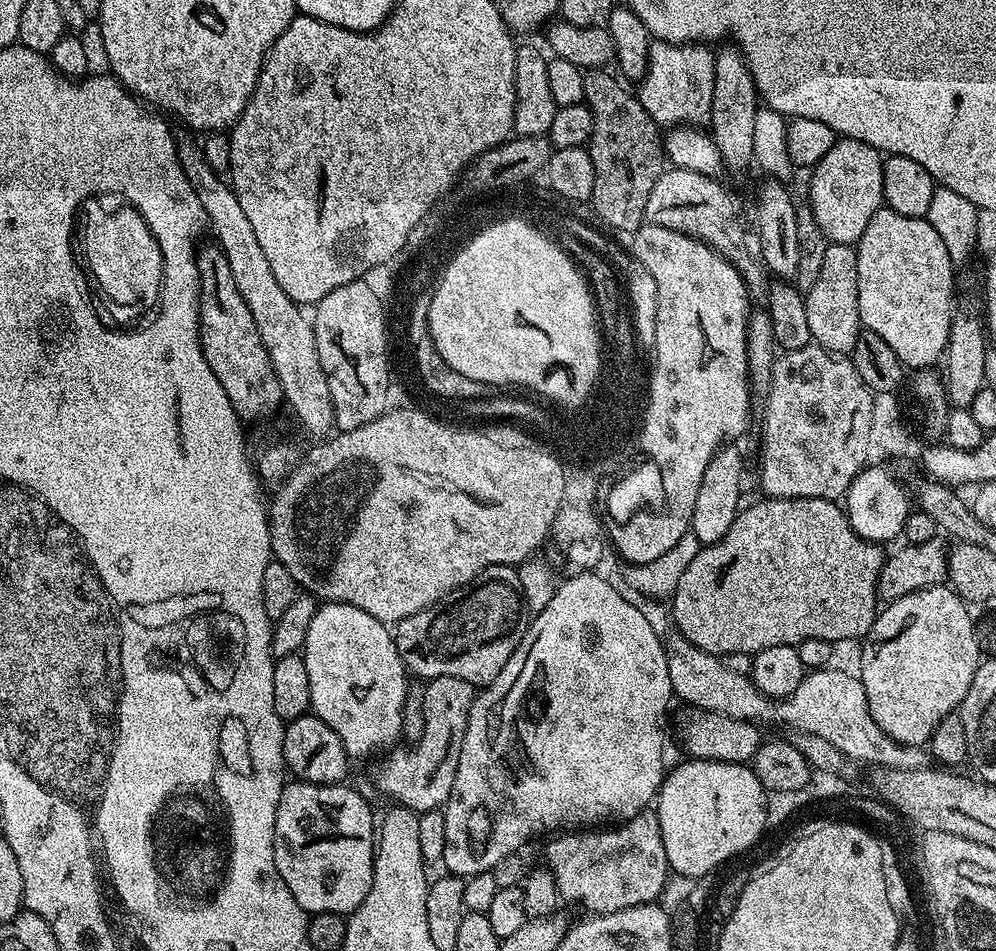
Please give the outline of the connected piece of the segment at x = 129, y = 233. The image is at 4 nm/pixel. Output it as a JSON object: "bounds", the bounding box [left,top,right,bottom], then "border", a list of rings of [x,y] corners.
{"bounds":[74,198,164,326],"border":[[[89,198],[79,209],[78,223],[74,228],[74,252],[91,295],[98,304],[100,299],[99,307],[104,307],[117,320],[117,325],[128,326],[131,325],[128,324],[131,320],[138,319],[143,312],[151,313],[157,307],[160,298],[160,277],[164,271],[164,256],[154,234],[135,208],[120,206],[124,208],[118,209],[117,212],[107,212],[100,204],[103,203],[99,199]]]}

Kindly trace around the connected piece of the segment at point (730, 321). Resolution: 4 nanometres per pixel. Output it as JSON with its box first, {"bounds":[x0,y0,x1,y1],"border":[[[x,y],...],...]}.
{"bounds":[602,222,754,564],"border":[[[645,222],[631,233],[630,240],[630,250],[639,254],[640,259],[648,264],[660,286],[660,322],[657,333],[660,363],[652,385],[652,402],[648,409],[647,428],[644,428],[644,444],[662,466],[662,478],[668,492],[664,498],[670,504],[668,514],[662,514],[664,518],[650,518],[644,516],[644,494],[628,494],[628,488],[608,488],[608,501],[605,504],[603,501],[602,508],[606,513],[606,536],[611,547],[612,544],[616,547],[622,561],[640,564],[644,560],[665,554],[668,545],[678,542],[691,529],[694,498],[698,498],[702,474],[706,474],[706,466],[710,466],[710,458],[714,458],[719,448],[735,441],[735,436],[740,436],[747,430],[748,419],[752,416],[754,392],[748,379],[750,297],[739,270],[708,244],[662,226]]]}

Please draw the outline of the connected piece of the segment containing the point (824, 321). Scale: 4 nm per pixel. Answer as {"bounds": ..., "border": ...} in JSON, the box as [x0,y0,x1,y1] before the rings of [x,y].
{"bounds":[803,243,862,354],"border":[[[829,243],[822,261],[822,270],[814,286],[803,293],[806,318],[813,341],[828,352],[850,354],[862,331],[858,310],[858,258],[851,244]]]}

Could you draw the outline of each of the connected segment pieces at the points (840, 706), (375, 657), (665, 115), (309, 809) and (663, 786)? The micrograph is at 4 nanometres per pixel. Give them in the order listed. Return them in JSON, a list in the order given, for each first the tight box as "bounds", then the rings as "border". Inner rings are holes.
[{"bounds":[668,636,929,772],"border":[[[672,636],[668,641],[670,686],[675,699],[685,700],[693,709],[726,714],[726,718],[751,720],[761,725],[789,724],[789,729],[818,734],[818,738],[839,744],[840,748],[852,756],[903,772],[925,767],[929,763],[929,753],[923,747],[910,748],[899,744],[882,730],[882,726],[878,726],[878,722],[874,722],[859,675],[852,673],[851,676],[837,666],[817,668],[805,675],[794,694],[783,698],[767,696],[752,685],[747,675],[730,670],[721,657],[700,651],[684,636]]]},{"bounds":[302,603,410,757],"border":[[[321,603],[314,614],[314,622],[310,622],[310,630],[306,630],[302,655],[306,674],[310,678],[311,711],[319,720],[326,722],[326,726],[330,726],[338,738],[342,738],[342,746],[348,751],[349,757],[375,757],[391,749],[401,739],[403,704],[407,700],[410,682],[404,678],[404,660],[398,654],[389,625],[366,614],[366,610],[358,610],[358,606]]]},{"bounds":[636,39,715,128],"border":[[[655,39],[648,55],[645,76],[636,95],[643,109],[662,128],[698,126],[705,123],[713,106],[715,53],[702,42],[666,43]]]},{"bounds":[274,782,374,914],"border":[[[303,782],[285,783],[282,798],[278,802],[278,814],[274,818],[274,866],[286,882],[290,894],[309,914],[350,914],[359,906],[362,894],[370,890],[372,885],[372,861],[374,859],[374,820],[372,824],[372,808],[352,788],[347,788],[347,783],[339,784],[306,784]]]},{"bounds":[654,759,770,878],"border":[[[685,759],[685,764],[680,764],[676,769],[669,771],[663,782],[660,783],[660,791],[656,793],[654,801],[654,811],[658,818],[658,826],[662,830],[662,846],[666,846],[666,858],[668,859],[669,869],[678,875],[686,875],[691,878],[699,878],[707,872],[715,870],[719,864],[724,864],[731,858],[732,852],[741,852],[742,854],[749,851],[746,841],[752,840],[752,836],[763,837],[765,835],[764,827],[770,824],[768,808],[770,805],[769,793],[762,786],[762,782],[752,772],[751,767],[742,764],[727,764],[726,762],[718,762],[717,760],[694,760]]]}]

